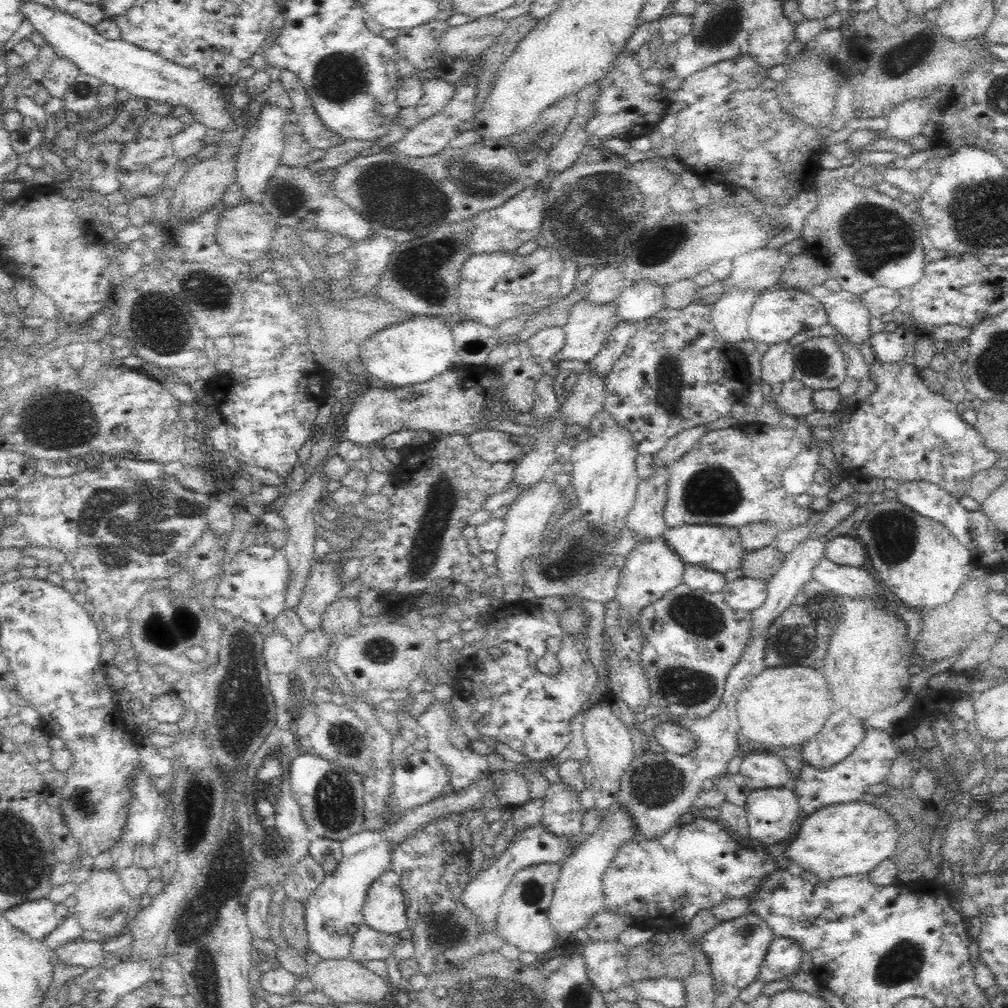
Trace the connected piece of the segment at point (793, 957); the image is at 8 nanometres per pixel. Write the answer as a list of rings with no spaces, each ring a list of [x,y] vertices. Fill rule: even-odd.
[[[774,937],[764,957],[757,980],[768,983],[800,972],[802,947],[792,939]]]

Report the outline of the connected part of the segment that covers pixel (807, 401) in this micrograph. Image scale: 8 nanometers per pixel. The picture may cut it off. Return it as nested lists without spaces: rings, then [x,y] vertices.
[[[790,379],[781,384],[781,392],[774,396],[778,410],[788,416],[805,417],[812,414],[815,410],[815,404],[812,395],[815,390],[808,388],[798,379]]]

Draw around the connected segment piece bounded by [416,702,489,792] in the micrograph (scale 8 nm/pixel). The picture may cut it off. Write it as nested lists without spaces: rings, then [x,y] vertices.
[[[436,702],[416,720],[420,723],[423,728],[423,734],[428,739],[427,750],[434,753],[442,762],[442,765],[448,769],[450,777],[449,785],[452,786],[453,792],[459,792],[462,788],[468,788],[468,786],[476,784],[476,780],[480,780],[482,776],[487,775],[489,772],[489,762],[485,756],[480,756],[467,748],[459,748],[452,740],[455,734],[453,732],[449,710]]]

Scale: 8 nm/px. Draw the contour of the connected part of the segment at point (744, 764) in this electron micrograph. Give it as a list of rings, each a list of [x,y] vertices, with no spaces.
[[[750,752],[740,762],[739,773],[752,790],[788,786],[791,776],[784,762],[774,754]]]

